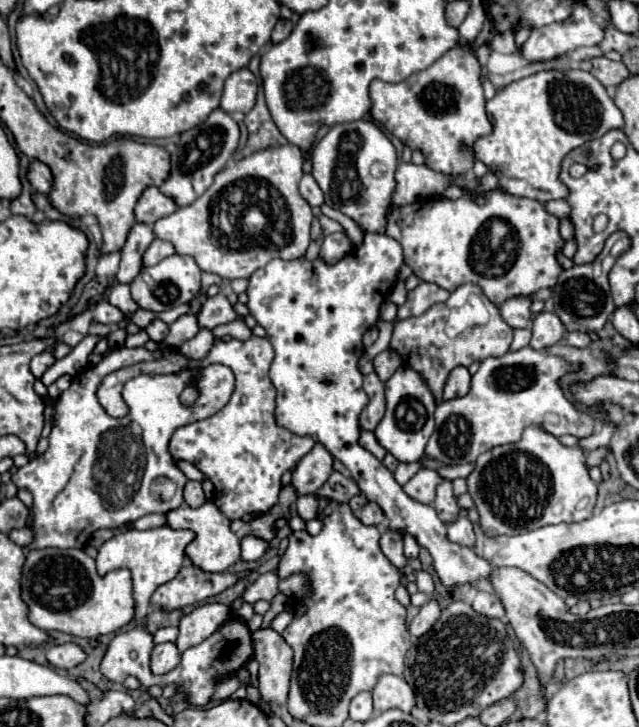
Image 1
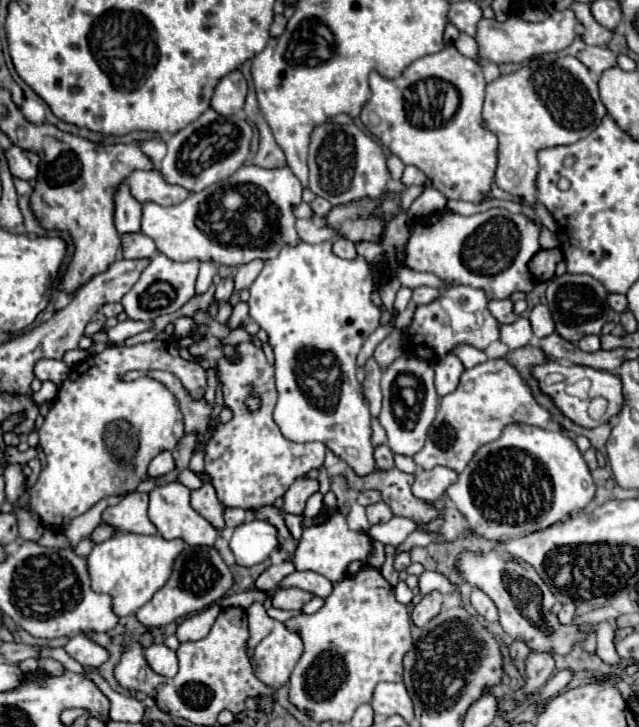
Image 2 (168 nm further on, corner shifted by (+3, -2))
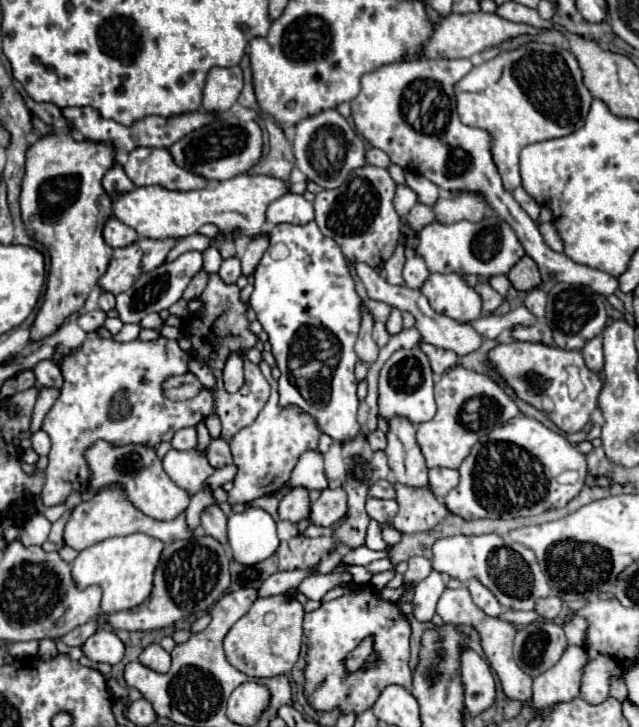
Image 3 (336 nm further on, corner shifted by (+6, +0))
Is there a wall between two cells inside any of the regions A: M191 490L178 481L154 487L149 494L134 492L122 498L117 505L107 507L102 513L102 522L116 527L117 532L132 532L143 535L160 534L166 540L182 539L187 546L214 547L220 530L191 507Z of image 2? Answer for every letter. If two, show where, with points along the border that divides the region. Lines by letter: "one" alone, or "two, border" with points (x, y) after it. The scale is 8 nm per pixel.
A: two, border (148, 495), (147, 519), (157, 533)

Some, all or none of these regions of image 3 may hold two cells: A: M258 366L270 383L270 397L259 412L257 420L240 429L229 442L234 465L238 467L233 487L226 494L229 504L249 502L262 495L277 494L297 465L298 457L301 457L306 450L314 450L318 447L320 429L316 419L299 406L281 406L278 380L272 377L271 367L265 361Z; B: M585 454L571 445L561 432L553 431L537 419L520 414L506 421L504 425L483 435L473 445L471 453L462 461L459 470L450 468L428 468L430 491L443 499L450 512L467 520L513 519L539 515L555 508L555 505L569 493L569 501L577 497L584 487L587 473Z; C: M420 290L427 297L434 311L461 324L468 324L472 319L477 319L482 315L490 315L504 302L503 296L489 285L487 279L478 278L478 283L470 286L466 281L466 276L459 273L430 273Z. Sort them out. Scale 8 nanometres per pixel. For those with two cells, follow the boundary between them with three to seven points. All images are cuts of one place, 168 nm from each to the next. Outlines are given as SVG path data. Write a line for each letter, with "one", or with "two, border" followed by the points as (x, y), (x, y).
A: one
B: two, border (459, 470), (457, 483), (444, 498)
C: two, border (474, 286), (474, 291), (481, 301), (481, 312), (483, 314)

